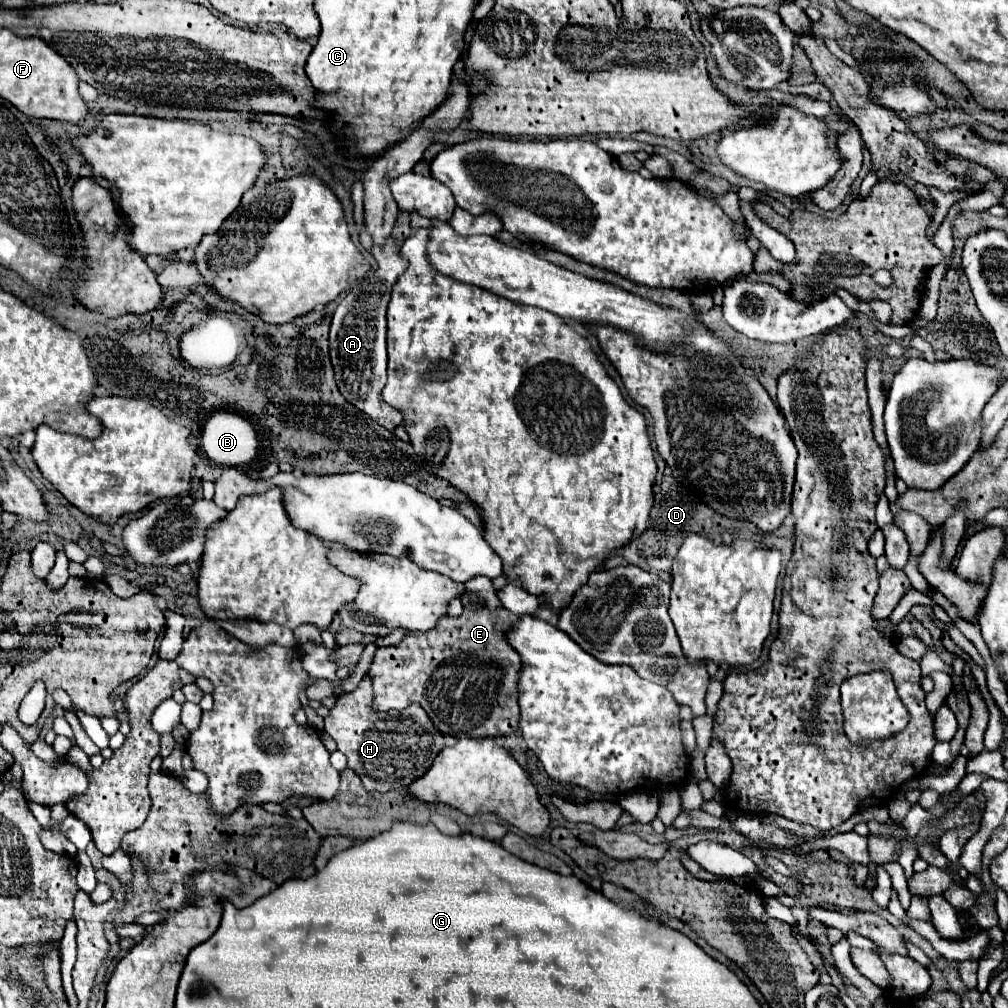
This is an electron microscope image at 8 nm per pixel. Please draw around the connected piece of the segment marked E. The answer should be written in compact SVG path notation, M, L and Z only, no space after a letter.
M487 607L479 611L465 609L461 617L443 617L435 629L427 633L409 633L395 647L379 647L373 659L373 665L367 673L373 685L373 703L375 711L401 711L411 703L421 705L433 725L443 735L453 737L503 737L513 735L519 723L519 705L517 705L517 679L521 671L519 653L505 641L503 627L513 625L515 615L507 609L489 611Z

